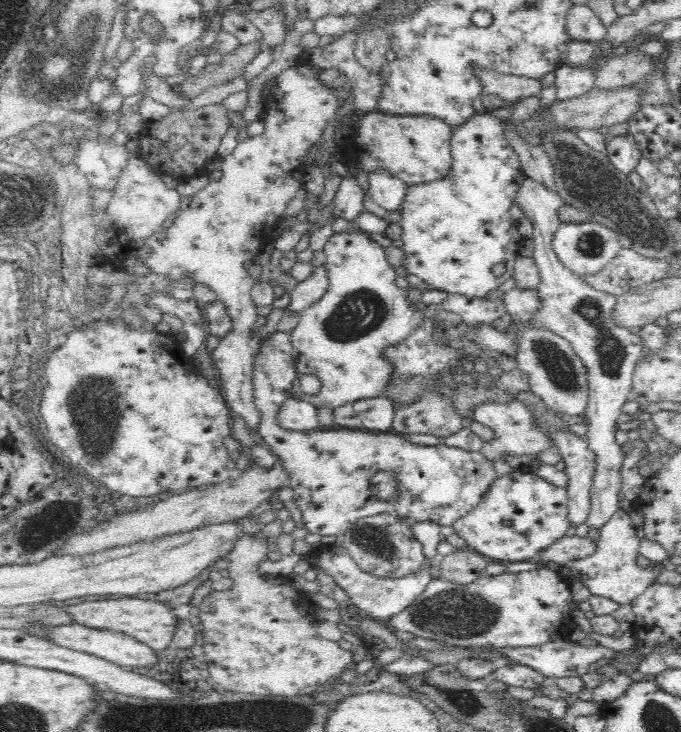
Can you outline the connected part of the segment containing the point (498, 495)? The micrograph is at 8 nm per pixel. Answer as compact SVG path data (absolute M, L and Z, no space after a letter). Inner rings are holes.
M516 470L507 475L498 476L490 490L483 496L480 504L467 512L462 518L452 524L454 533L466 542L466 548L476 551L493 560L504 560L504 562L520 562L520 560L534 560L537 553L556 540L560 540L567 530L570 530L568 521L569 496L567 487L554 486L536 473L525 473Z

